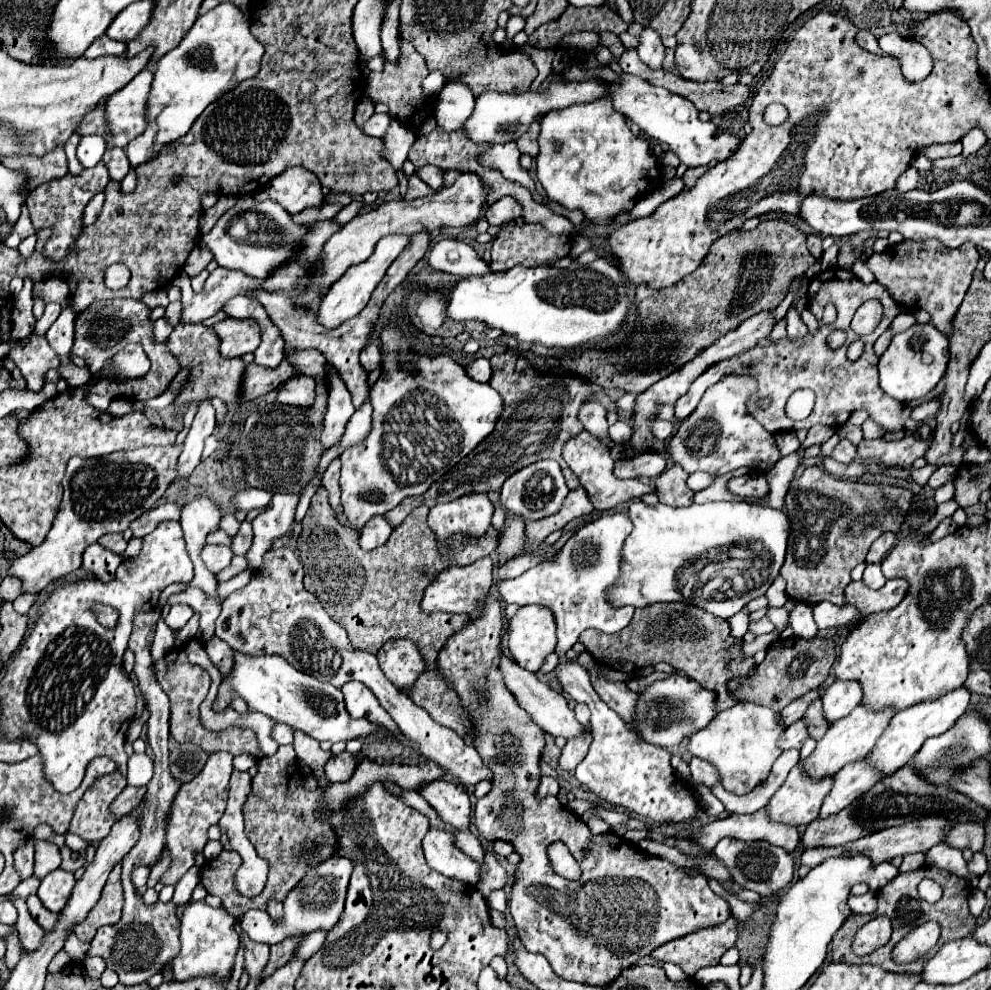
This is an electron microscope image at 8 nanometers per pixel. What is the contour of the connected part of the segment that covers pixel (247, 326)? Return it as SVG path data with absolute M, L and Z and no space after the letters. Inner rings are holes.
M223 319L213 325L213 331L221 339L221 357L233 359L251 353L259 347L259 325L253 319Z

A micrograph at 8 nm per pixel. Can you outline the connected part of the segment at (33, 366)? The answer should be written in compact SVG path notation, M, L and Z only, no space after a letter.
M31 335L25 341L19 341L15 349L11 349L9 357L19 367L31 391L41 391L45 383L45 373L59 367L59 355L51 349L45 337Z

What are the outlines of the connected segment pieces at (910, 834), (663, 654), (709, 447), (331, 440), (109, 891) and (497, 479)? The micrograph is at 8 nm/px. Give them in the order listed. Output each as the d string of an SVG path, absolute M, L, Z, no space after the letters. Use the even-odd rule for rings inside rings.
M923 817L923 819L917 819L917 821L909 821L905 825L899 825L899 827L889 827L889 829L883 829L879 833L873 833L869 837L861 837L845 847L817 847L817 849L807 849L803 855L801 855L801 863L807 865L807 867L815 867L815 865L821 865L825 859L829 857L855 857L855 853L865 853L873 865L879 865L881 861L889 861L897 855L907 855L907 853L925 853L929 851L933 845L941 843L945 833L949 831L949 827L955 825L955 821L949 821L947 817Z
M653 603L649 607L635 609L633 621L621 633L605 635L595 629L587 629L581 633L579 641L599 665L613 667L623 673L633 673L641 667L665 661L677 671L683 671L687 677L701 681L705 689L715 691L719 711L737 705L737 699L729 693L729 681L751 677L757 667L753 657L743 655L743 639L735 639L731 635L725 619L687 603Z
M725 375L719 383L707 389L699 407L681 423L677 433L669 439L667 455L677 465L687 469L687 473L707 471L711 475L723 475L739 467L769 471L781 459L781 455L775 437L745 409L751 393L757 393L757 381L753 377Z
M335 369L329 371L329 405L325 413L325 429L321 435L323 451L337 445L345 433L345 425L349 423L351 415L355 413L355 407L351 403L351 393L347 391L345 383L341 381L339 373Z
M117 865L109 875L97 905L91 909L87 919L75 927L75 935L83 941L91 941L99 927L113 925L121 919L121 909L123 909L123 887L121 887L121 865Z
M517 353L495 355L491 359L491 367L493 367L493 377L491 377L489 385L505 401L505 413L501 415L495 431L473 453L469 453L453 469L449 469L441 479L437 479L423 495L409 497L409 499L401 501L401 505L397 505L389 513L385 513L391 527L401 525L403 519L417 505L435 507L439 503L453 501L471 491L477 491L477 493L497 491L497 489L501 489L503 481L511 473L515 473L517 469L523 469L525 465L541 461L541 459L555 459L563 469L567 487L569 489L579 487L579 479L565 465L565 461L561 457L561 449L571 437L575 437L579 431L583 431L583 425L577 419L577 411L589 399L591 383L581 377L573 377L573 375L567 375L567 377L539 375Z

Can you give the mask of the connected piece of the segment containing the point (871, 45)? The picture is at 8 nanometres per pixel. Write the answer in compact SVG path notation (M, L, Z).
M863 29L863 31L859 31L859 33L857 33L857 43L859 43L863 49L867 49L867 51L871 51L871 53L875 53L875 55L887 55L879 49L877 39L875 39L875 35L873 35L871 31L865 31L865 29Z

